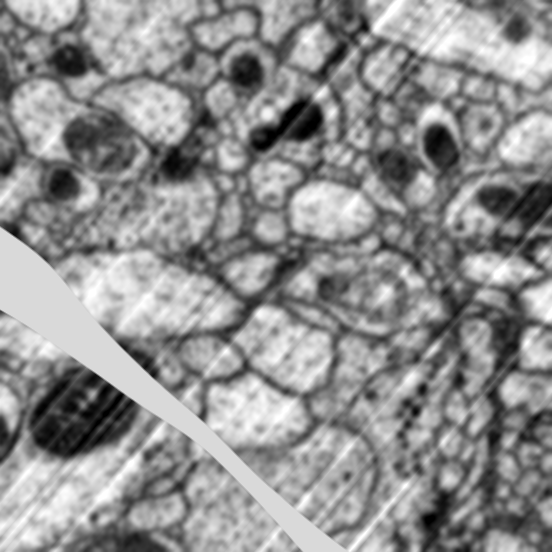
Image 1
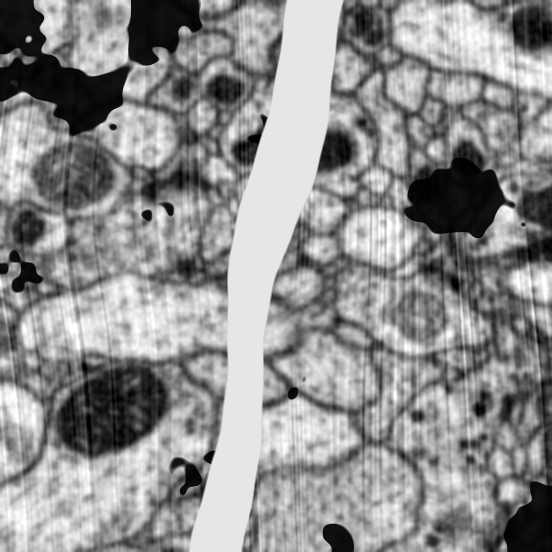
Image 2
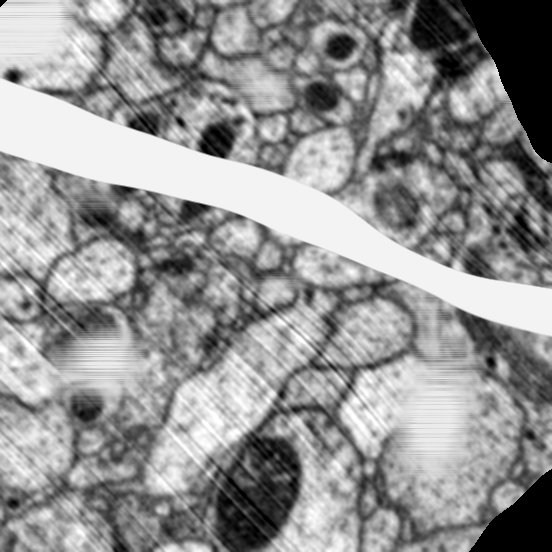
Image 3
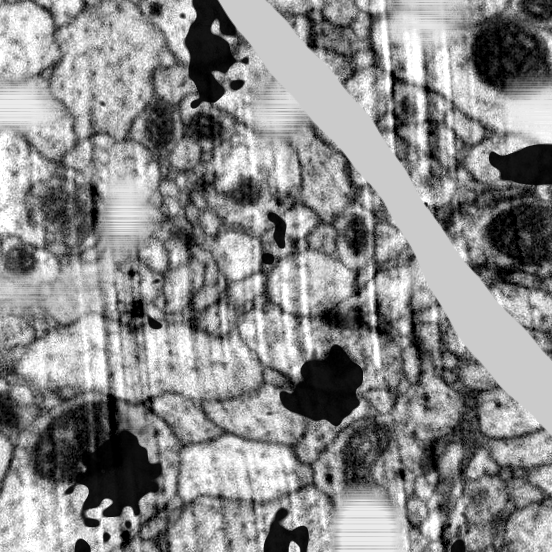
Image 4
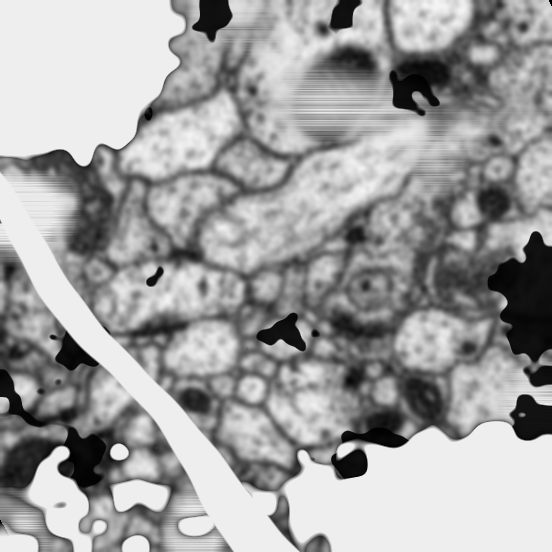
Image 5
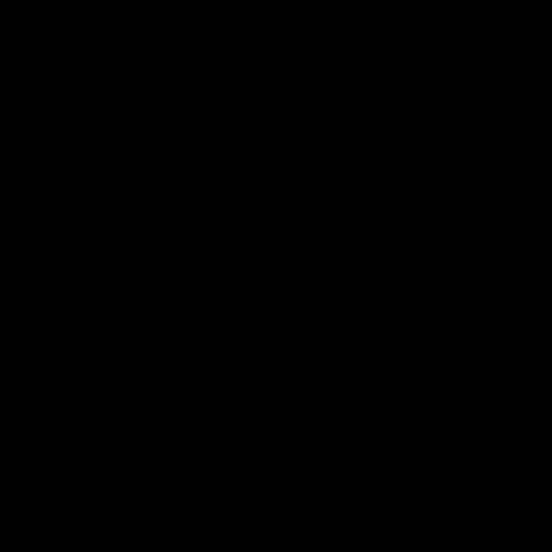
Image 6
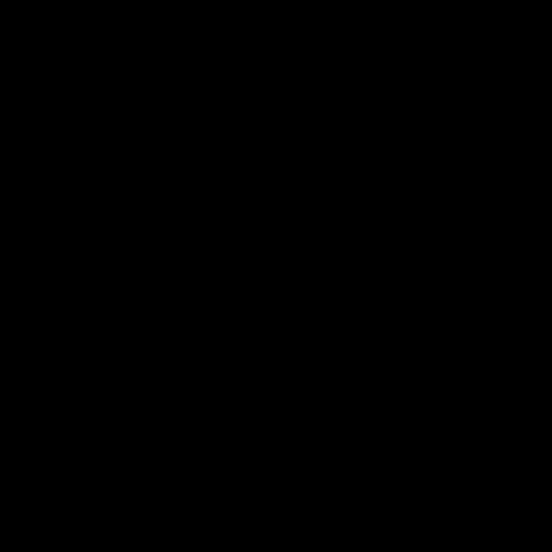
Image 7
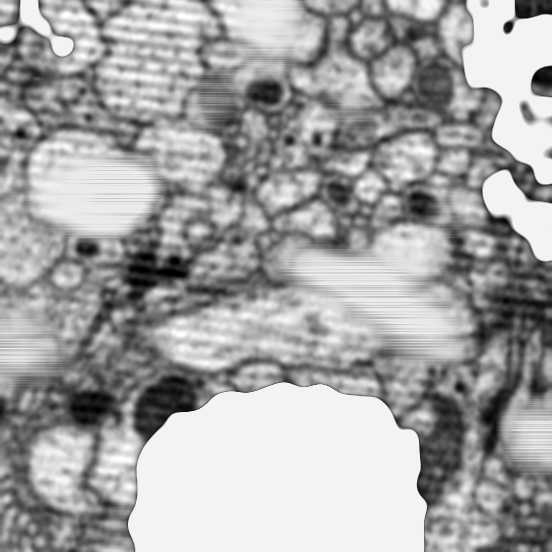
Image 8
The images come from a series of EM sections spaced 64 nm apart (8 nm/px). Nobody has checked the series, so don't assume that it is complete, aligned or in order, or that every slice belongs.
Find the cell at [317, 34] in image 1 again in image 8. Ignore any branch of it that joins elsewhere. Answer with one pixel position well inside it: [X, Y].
[373, 35]

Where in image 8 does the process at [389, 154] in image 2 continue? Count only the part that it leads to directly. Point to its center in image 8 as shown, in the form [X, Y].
[412, 157]

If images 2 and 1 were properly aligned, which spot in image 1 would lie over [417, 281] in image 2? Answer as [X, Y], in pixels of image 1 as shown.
[383, 263]

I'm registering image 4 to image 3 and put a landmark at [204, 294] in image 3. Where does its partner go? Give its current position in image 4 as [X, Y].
[168, 268]

